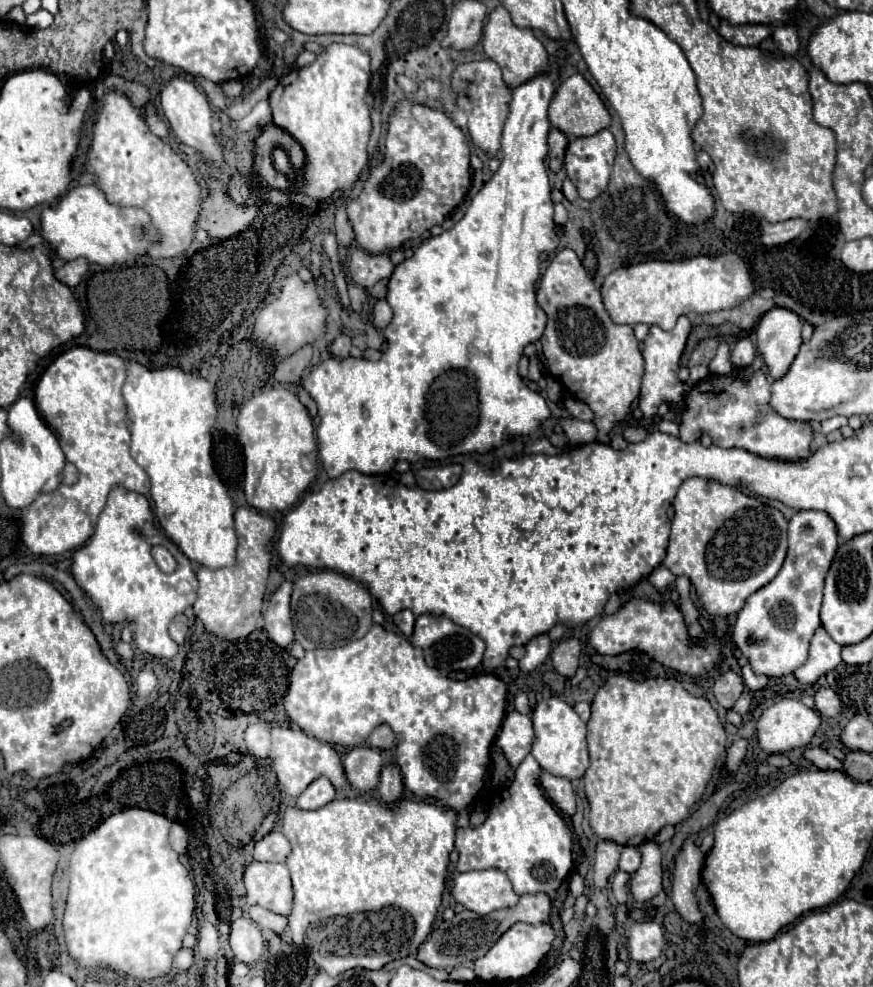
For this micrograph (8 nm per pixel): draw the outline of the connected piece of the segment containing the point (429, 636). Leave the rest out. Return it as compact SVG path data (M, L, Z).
M422 614L416 618L414 624L414 634L412 634L412 644L418 646L424 652L424 660L428 666L434 666L442 672L452 672L452 670L472 670L482 662L484 654L484 642L464 626L454 624L446 616L436 616L436 614Z

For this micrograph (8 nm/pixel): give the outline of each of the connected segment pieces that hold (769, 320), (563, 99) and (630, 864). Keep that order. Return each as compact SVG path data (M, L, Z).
M772 308L760 318L756 350L768 368L770 380L784 378L786 370L790 370L790 362L794 362L802 344L800 330L802 320L786 308Z
M572 74L558 86L558 90L550 102L548 116L550 116L550 124L554 128L562 130L566 136L592 136L596 132L608 128L608 124L610 124L610 114L606 110L604 102L600 100L598 92L588 84L588 80L582 74Z
M626 846L622 856L620 856L620 870L634 874L634 870L638 870L640 866L640 852L636 846Z

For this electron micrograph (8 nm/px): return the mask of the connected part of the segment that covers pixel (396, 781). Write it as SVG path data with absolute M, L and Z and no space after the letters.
M384 764L378 786L382 802L396 802L402 794L402 774L396 764Z

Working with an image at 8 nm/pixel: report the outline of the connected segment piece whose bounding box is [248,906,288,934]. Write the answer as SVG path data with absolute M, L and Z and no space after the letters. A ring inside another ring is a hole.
M252 906L252 908L248 910L248 914L250 914L250 918L252 918L256 924L260 924L262 928L268 928L268 930L272 930L272 932L276 932L276 934L282 934L284 928L286 928L286 924L288 924L286 916L274 914L274 912L270 912L270 910L266 910L266 908L260 908L260 906Z

